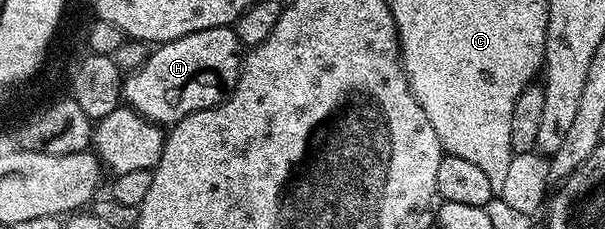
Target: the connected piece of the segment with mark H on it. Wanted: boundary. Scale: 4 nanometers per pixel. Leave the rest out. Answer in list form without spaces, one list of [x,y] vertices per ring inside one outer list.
[[[230,26],[200,30],[196,34],[176,38],[167,44],[157,45],[151,51],[147,61],[125,77],[122,86],[123,101],[154,124],[173,126],[188,114],[205,108],[215,108],[217,104],[221,104],[238,85],[238,78],[242,75],[243,59],[244,46],[238,40],[238,35],[234,32],[233,27]]]

